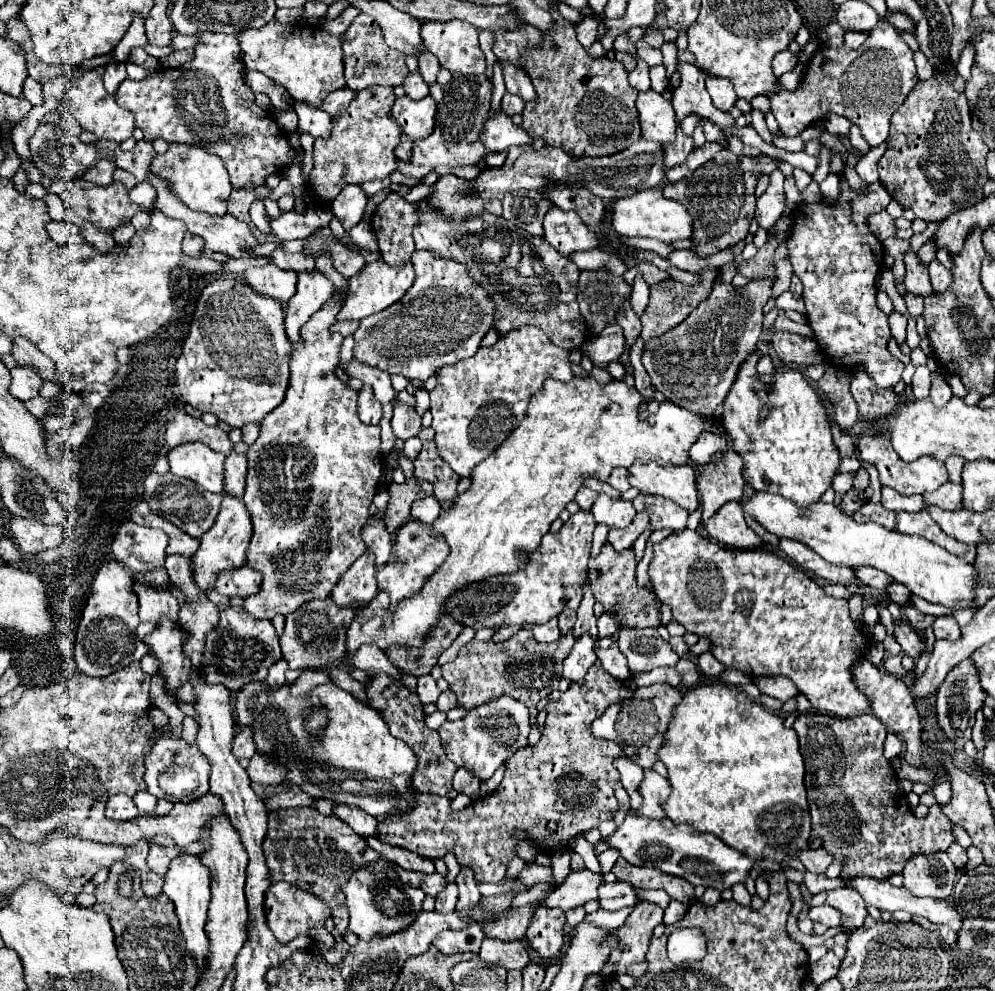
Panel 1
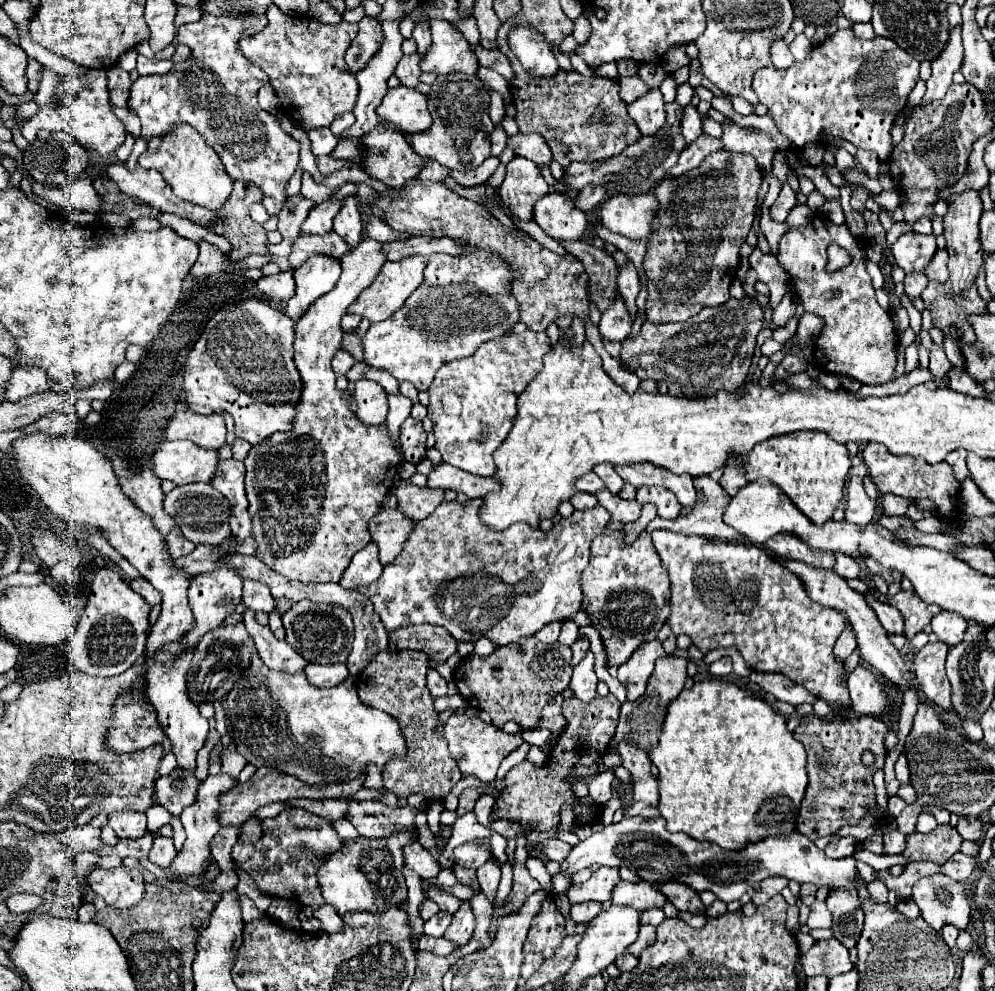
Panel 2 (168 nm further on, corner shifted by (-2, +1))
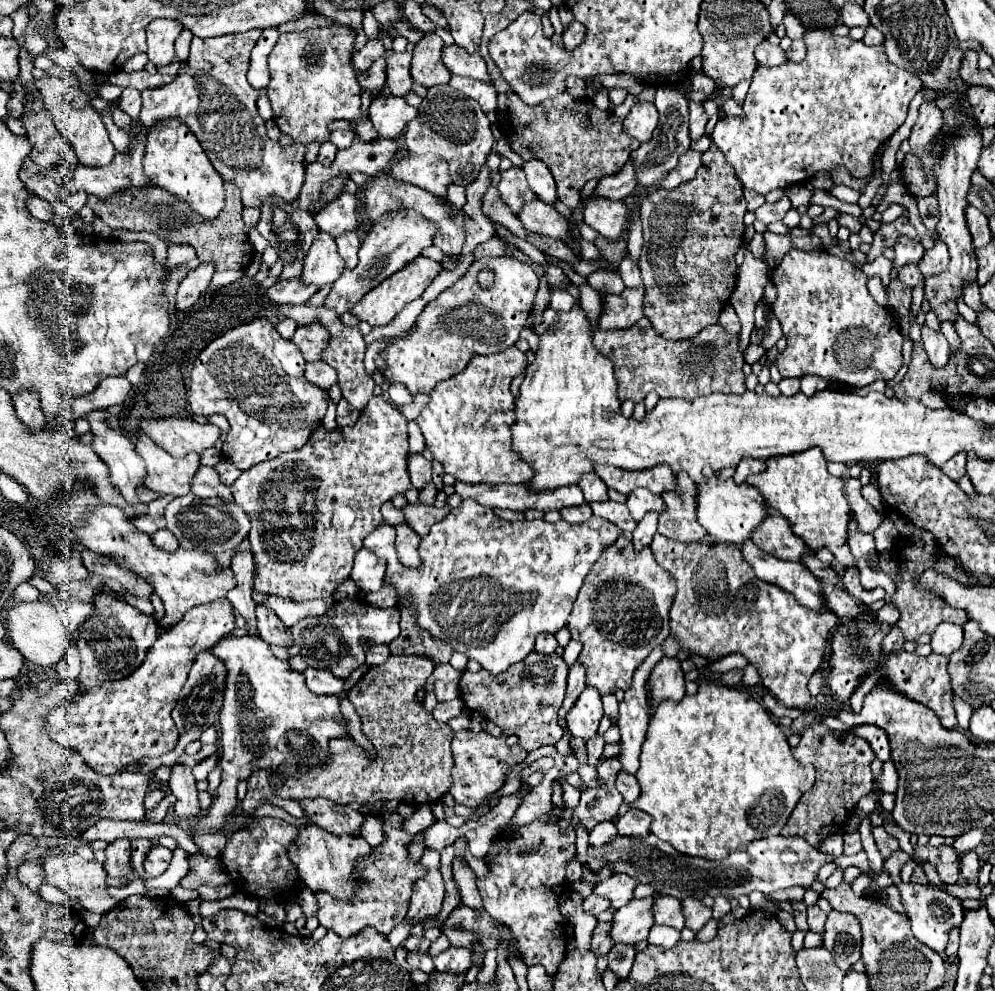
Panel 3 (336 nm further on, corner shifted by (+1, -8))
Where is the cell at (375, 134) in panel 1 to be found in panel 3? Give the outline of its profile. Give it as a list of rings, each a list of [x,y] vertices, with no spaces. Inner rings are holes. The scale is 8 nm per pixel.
[[[411,156],[411,158],[399,158],[389,174],[393,178],[399,178],[403,182],[411,182],[419,188],[429,190],[431,194],[447,198],[447,188],[453,184],[449,176],[449,166],[443,162],[443,158],[435,156]]]

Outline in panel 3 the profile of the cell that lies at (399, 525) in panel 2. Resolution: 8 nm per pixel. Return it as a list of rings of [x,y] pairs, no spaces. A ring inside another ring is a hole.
[[[407,524],[397,526],[395,548],[397,548],[399,562],[403,566],[407,566],[407,568],[421,566],[421,558],[419,558],[419,552],[417,552],[419,542],[421,542],[421,536],[415,534],[415,530],[411,530],[411,526],[407,526]]]

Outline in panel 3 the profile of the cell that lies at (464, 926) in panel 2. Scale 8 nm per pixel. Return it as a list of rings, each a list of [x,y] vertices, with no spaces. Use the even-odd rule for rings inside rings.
[[[447,948],[437,958],[433,958],[435,972],[451,972],[451,974],[465,974],[471,968],[471,952],[463,948]]]

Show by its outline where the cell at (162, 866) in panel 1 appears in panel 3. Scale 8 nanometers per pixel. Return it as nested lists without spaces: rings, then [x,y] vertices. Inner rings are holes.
[[[153,846],[151,852],[145,856],[145,862],[143,862],[145,874],[147,876],[161,876],[167,870],[167,866],[169,866],[171,856],[173,856],[173,852],[169,848]]]

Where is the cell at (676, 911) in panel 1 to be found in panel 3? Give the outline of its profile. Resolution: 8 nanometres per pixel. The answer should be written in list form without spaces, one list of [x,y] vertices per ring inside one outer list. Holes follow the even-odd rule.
[[[711,918],[711,920],[697,932],[697,940],[701,940],[701,942],[709,942],[709,940],[715,938],[715,934],[717,934],[717,920]]]

